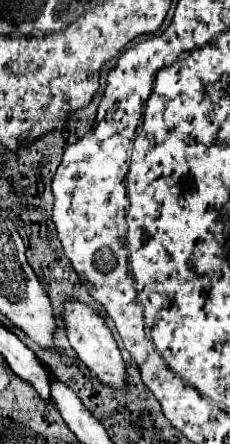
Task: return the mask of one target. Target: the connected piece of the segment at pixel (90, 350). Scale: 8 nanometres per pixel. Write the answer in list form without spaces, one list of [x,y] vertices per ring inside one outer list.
[[[69,299],[63,305],[63,323],[65,323],[65,333],[67,339],[71,343],[71,347],[75,349],[77,357],[89,367],[91,373],[95,373],[105,385],[113,387],[113,389],[125,389],[125,363],[121,359],[119,347],[105,323],[105,319],[91,309],[89,305],[77,301],[77,299]]]

